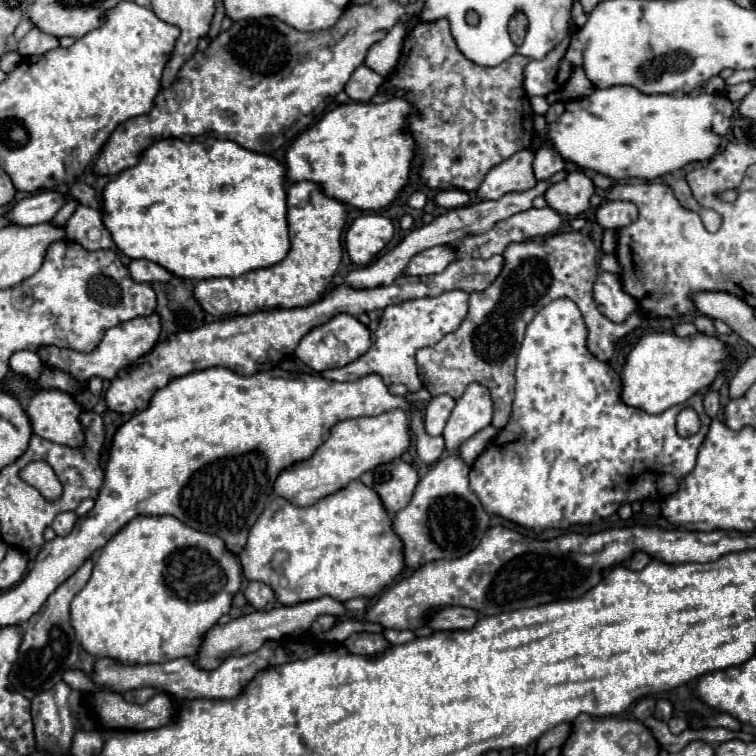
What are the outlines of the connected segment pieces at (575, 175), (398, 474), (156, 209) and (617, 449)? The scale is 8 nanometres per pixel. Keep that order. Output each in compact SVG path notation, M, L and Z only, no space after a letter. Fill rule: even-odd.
M577 169L567 173L567 177L555 185L551 185L545 193L549 207L553 207L561 215L577 217L589 209L589 199L595 193L595 183L591 177Z
M395 459L391 463L379 465L373 471L363 473L359 479L367 487L377 491L385 509L391 515L401 511L403 507L407 507L407 503L411 501L413 489L419 481L417 471L409 463L405 463L403 459Z
M209 137L203 141L183 141L183 139L157 141L141 155L141 161L135 167L121 171L113 181L107 183L107 187L103 191L103 205L107 211L107 215L103 217L103 223L111 231L115 245L129 259L155 261L157 265L165 267L169 273L183 277L183 279L201 281L201 279L211 279L211 277L239 277L253 269L263 269L263 267L281 263L291 247L289 227L287 227L287 171L285 171L285 167L275 157L243 149L241 145L235 145L235 141L227 141L227 139Z
M571 299L551 301L529 323L517 355L513 415L507 427L501 429L491 447L477 457L469 471L471 491L483 501L487 513L533 531L549 527L569 529L577 523L585 525L609 517L625 501L663 499L659 495L677 491L681 477L695 467L697 449L709 427L709 417L703 411L703 395L697 393L659 415L629 407L621 401L623 385L619 375L587 351L585 339L587 329L583 317ZM685 407L695 409L701 419L701 429L691 437L681 437L675 429L675 419Z

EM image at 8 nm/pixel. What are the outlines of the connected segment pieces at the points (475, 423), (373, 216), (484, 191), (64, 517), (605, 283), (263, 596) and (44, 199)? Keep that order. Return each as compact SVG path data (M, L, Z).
M471 383L463 397L457 399L457 405L445 425L443 437L447 451L455 453L457 447L475 435L477 431L491 425L493 419L493 399L485 385Z
M379 213L362 214L351 223L345 235L349 259L359 267L369 265L379 255L379 251L393 239L393 233L395 227L391 219Z
M525 149L495 165L477 189L479 199L499 199L505 193L523 193L537 183L533 173L533 151Z
M73 511L59 513L59 515L55 517L55 521L53 521L53 525L51 525L51 527L53 527L53 531L55 531L59 537L65 537L67 533L71 533L75 519L77 519L77 515L75 515Z
M601 273L593 285L593 297L599 305L599 311L615 323L621 323L635 311L635 299L623 293L623 285L619 285L619 275Z
M251 581L245 589L245 597L257 611L261 611L269 601L275 599L275 593L269 585L263 585L261 581Z
M41 191L25 197L11 209L11 223L15 225L37 225L51 221L63 207L63 195L59 191Z

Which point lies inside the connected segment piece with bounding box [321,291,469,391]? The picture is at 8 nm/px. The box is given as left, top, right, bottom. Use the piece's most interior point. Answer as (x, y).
(404, 328)

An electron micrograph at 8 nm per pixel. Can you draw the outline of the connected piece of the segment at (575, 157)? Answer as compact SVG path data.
M635 87L595 89L589 97L553 103L545 115L549 139L563 159L611 179L655 179L695 161L711 159L727 135L733 103L721 93L645 95Z

